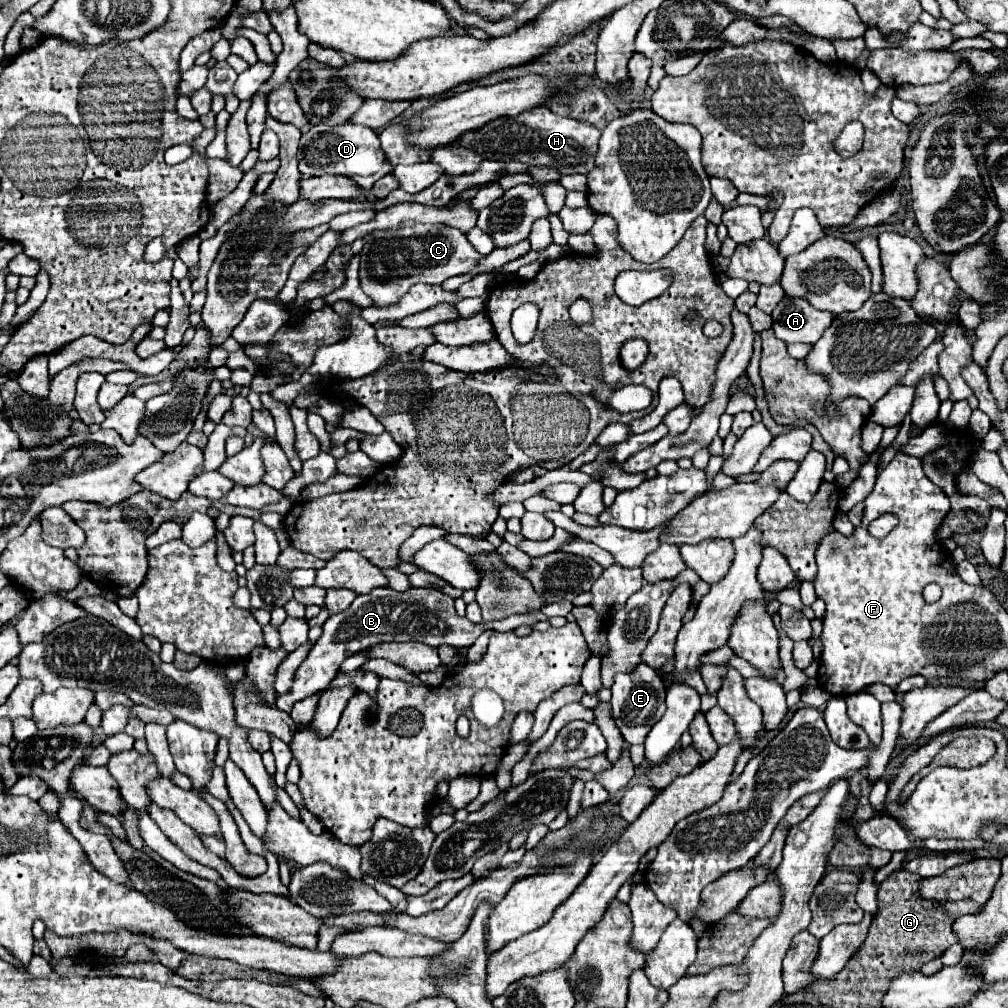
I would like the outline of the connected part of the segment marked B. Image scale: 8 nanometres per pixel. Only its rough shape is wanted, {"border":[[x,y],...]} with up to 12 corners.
{"border":[[376,588],[324,622],[296,670],[294,702],[330,686],[340,664],[380,642],[472,646],[516,614],[472,624],[438,588]]}

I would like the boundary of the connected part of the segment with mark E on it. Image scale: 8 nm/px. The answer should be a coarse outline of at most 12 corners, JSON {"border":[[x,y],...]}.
{"border":[[648,664],[616,674],[612,716],[642,744],[666,712],[666,682]]}

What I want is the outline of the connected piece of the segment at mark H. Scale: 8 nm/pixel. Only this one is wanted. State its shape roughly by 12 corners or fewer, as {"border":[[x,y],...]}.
{"border":[[546,106],[446,148],[588,174],[600,130]]}

